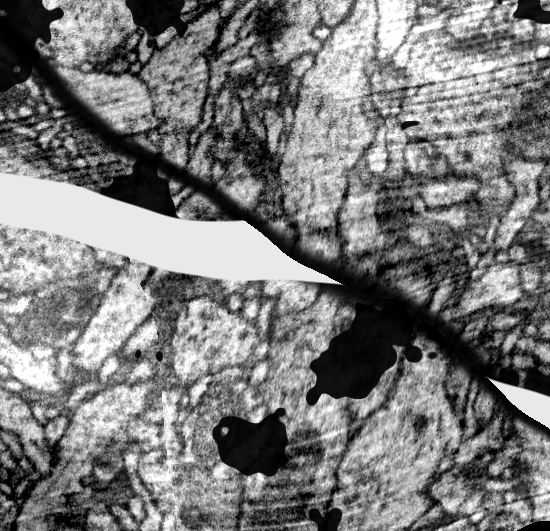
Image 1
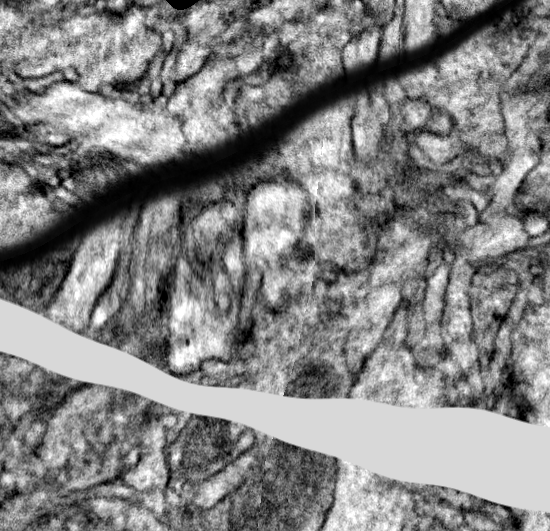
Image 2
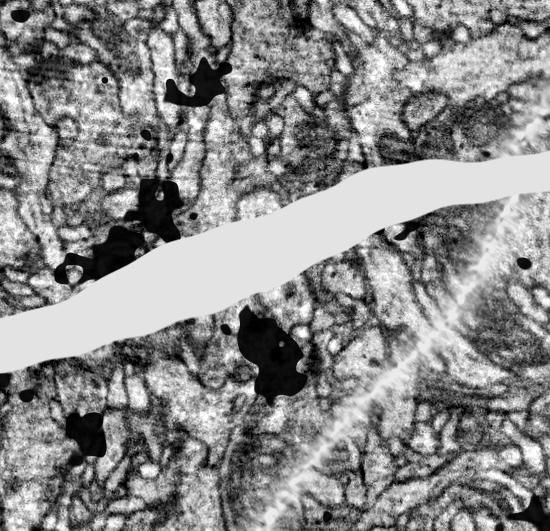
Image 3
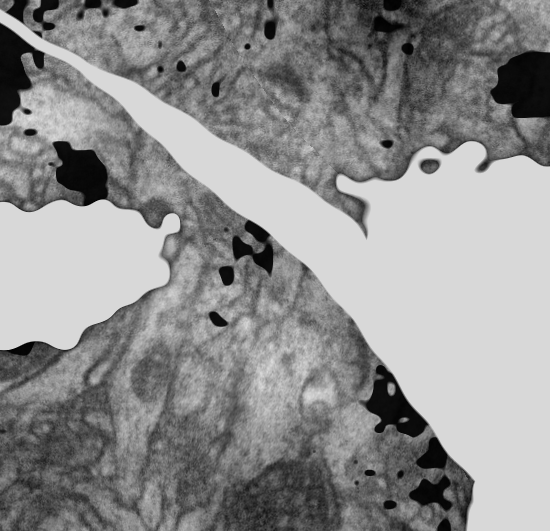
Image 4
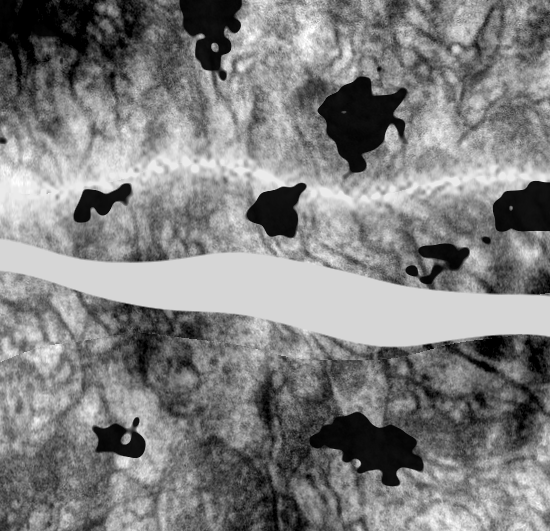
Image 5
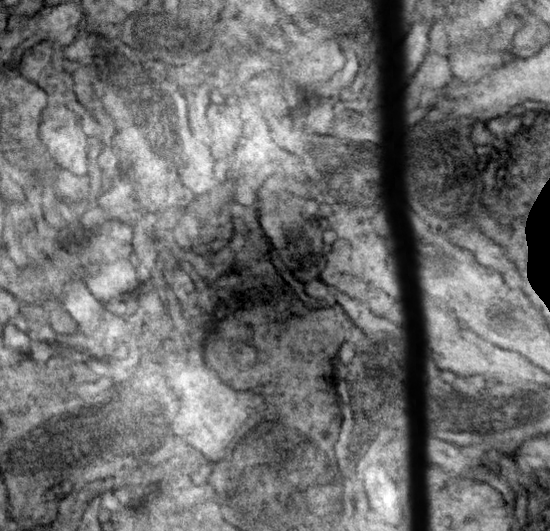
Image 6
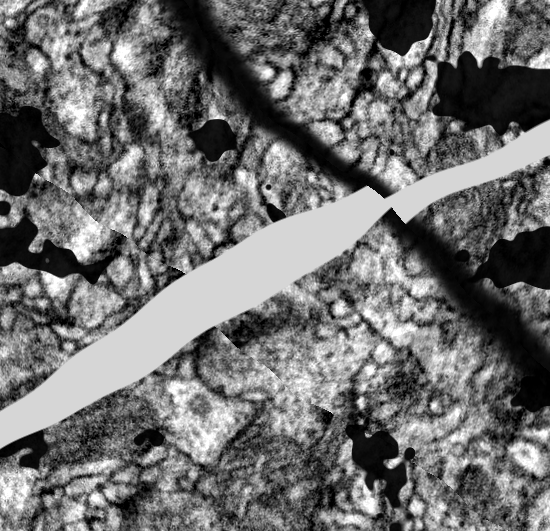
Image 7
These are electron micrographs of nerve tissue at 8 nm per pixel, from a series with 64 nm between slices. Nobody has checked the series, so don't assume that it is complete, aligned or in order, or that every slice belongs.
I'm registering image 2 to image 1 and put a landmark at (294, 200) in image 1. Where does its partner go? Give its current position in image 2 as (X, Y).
(294, 175)

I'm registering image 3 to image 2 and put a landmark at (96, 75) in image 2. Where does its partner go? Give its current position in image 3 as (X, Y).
(467, 20)

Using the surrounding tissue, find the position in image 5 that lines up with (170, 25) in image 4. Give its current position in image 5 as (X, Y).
(439, 6)

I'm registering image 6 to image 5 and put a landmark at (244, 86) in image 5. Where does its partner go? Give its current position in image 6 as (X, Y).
(220, 117)

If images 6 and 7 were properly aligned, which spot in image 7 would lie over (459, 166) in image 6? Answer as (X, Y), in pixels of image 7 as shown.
(485, 202)

